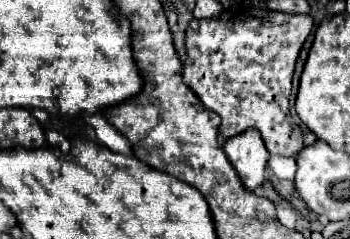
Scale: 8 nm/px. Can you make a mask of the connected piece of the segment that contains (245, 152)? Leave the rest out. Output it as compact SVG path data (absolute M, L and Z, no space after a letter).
M251 128L229 138L223 150L247 190L255 190L259 184L263 184L269 152L259 136L259 130Z

